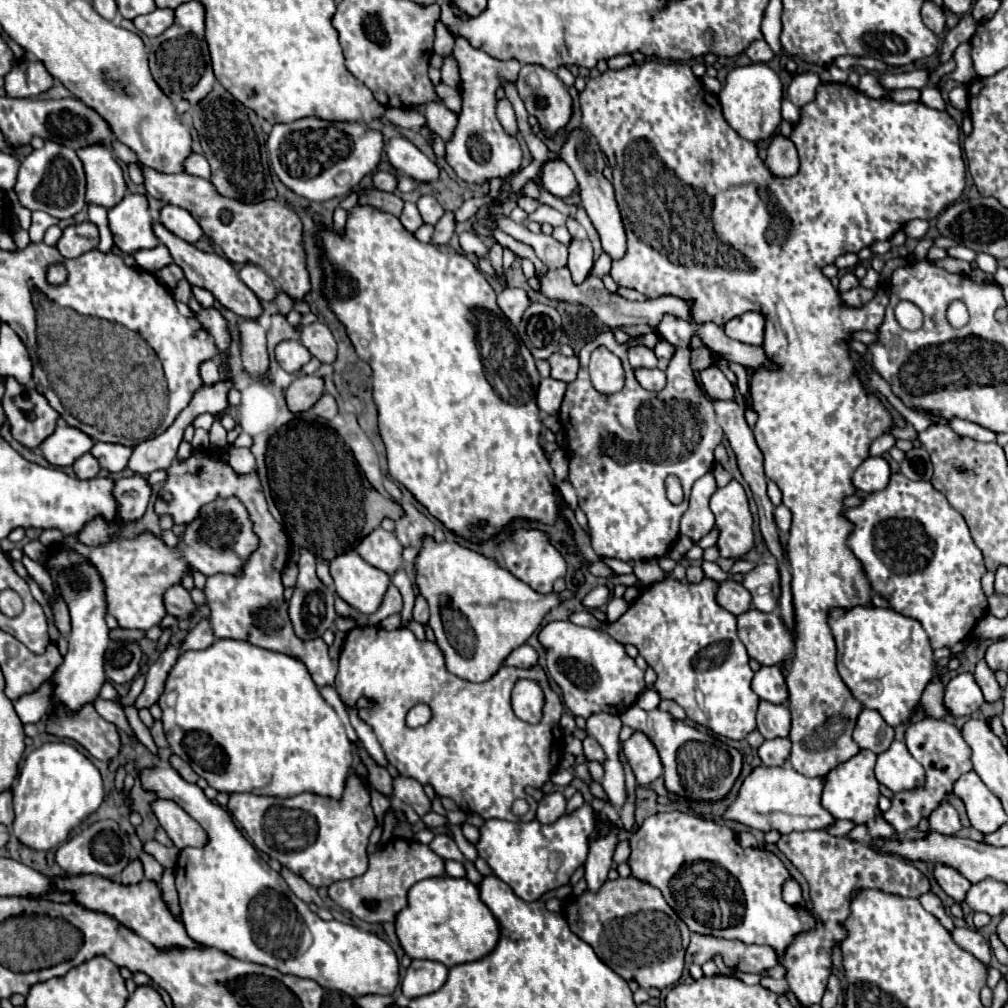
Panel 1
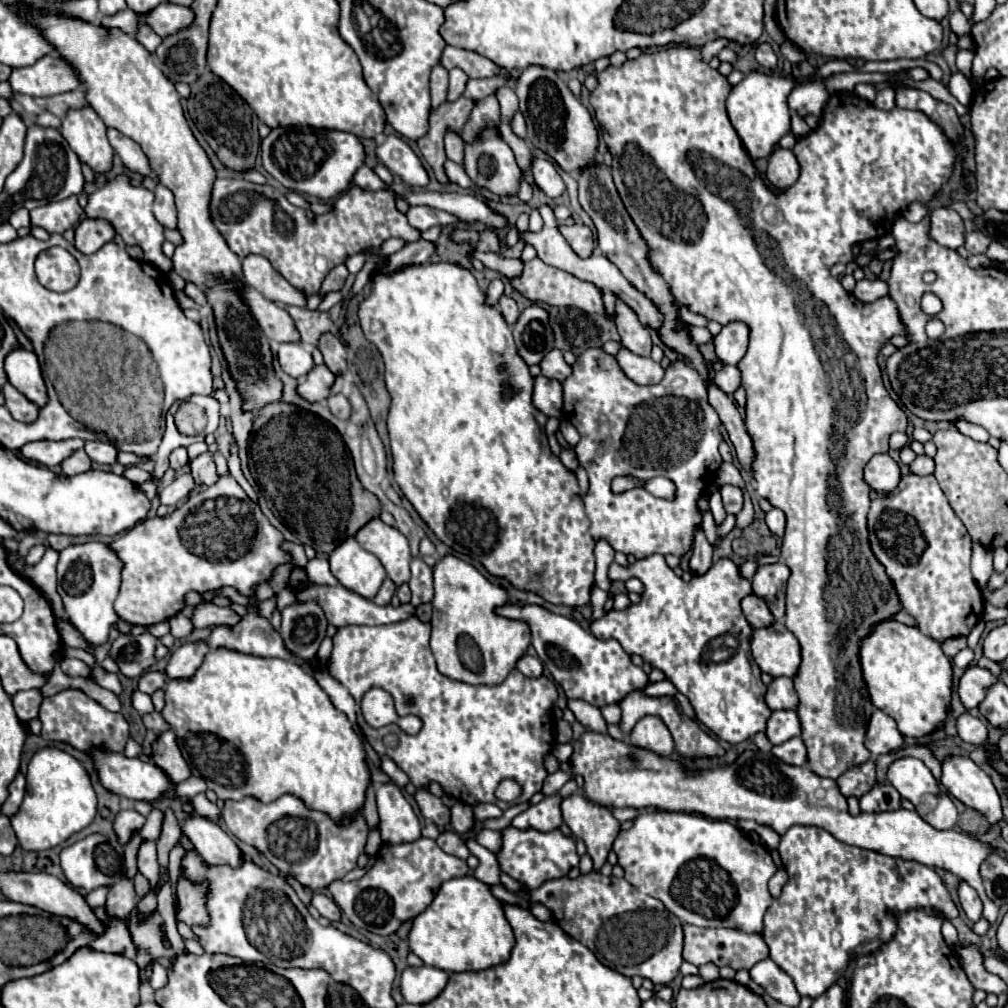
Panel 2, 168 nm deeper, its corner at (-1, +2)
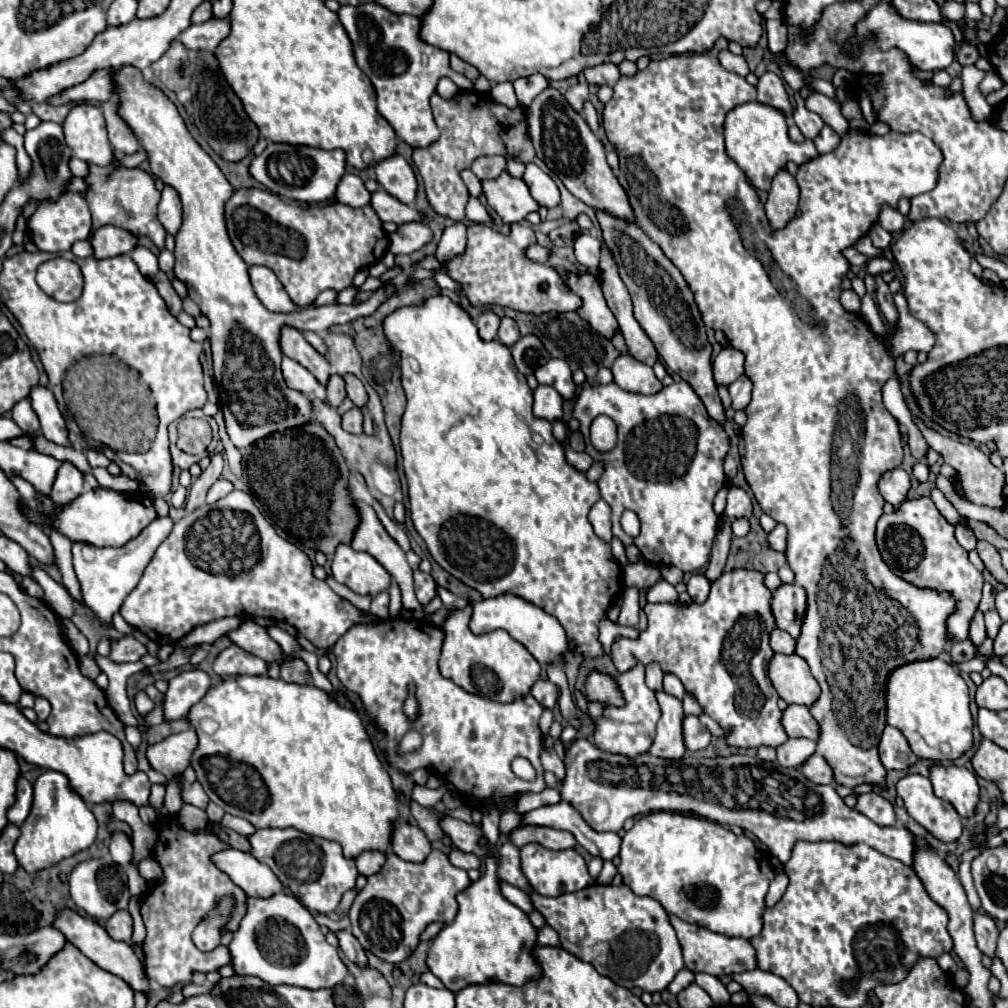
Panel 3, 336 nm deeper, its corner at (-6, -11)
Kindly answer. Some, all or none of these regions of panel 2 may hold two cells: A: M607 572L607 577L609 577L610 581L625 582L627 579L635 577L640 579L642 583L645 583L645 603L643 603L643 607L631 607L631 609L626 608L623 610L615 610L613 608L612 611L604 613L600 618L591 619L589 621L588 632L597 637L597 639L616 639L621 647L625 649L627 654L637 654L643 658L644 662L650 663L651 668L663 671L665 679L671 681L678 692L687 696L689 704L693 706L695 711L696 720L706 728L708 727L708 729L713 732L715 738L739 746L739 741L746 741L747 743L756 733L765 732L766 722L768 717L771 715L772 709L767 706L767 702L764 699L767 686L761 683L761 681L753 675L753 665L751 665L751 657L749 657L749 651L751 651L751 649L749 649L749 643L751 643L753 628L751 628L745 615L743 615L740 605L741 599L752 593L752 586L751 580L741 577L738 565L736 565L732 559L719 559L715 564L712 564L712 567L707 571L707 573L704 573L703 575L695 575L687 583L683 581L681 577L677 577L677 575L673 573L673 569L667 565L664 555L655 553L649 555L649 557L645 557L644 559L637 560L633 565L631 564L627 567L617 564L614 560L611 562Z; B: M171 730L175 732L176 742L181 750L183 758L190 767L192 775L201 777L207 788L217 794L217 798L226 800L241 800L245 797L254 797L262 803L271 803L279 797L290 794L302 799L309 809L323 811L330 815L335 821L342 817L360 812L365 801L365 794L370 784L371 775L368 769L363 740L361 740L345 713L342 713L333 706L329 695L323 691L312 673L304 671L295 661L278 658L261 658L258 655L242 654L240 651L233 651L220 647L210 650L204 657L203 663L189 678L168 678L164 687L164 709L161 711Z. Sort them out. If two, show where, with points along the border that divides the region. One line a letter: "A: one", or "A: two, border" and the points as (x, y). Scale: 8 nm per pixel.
A: one
B: one

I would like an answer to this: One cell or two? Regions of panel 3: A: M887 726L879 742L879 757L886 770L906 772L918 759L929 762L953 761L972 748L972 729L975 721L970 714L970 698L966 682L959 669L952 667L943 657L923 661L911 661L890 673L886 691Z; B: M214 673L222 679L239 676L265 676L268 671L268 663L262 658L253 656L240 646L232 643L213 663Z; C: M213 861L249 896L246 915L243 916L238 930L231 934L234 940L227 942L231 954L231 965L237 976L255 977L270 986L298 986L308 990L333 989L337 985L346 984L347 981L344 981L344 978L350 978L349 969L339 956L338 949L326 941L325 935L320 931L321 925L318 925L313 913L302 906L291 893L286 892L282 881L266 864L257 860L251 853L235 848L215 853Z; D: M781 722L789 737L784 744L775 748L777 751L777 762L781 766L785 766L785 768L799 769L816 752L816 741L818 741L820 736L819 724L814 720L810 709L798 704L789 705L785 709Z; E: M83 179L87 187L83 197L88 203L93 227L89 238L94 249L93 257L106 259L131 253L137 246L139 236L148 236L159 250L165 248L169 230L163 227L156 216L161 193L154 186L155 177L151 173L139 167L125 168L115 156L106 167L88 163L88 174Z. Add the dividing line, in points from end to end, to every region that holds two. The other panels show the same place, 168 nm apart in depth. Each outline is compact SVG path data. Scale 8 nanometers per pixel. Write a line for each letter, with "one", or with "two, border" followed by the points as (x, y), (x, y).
A: two, border (887, 725), (893, 725), (905, 737), (909, 748), (918, 758)
B: one
C: two, border (285, 892), (279, 892), (269, 897), (249, 897)
D: two, border (788, 737), (807, 737), (815, 741)
E: two, border (93, 231), (102, 225), (110, 224), (122, 227), (137, 237)

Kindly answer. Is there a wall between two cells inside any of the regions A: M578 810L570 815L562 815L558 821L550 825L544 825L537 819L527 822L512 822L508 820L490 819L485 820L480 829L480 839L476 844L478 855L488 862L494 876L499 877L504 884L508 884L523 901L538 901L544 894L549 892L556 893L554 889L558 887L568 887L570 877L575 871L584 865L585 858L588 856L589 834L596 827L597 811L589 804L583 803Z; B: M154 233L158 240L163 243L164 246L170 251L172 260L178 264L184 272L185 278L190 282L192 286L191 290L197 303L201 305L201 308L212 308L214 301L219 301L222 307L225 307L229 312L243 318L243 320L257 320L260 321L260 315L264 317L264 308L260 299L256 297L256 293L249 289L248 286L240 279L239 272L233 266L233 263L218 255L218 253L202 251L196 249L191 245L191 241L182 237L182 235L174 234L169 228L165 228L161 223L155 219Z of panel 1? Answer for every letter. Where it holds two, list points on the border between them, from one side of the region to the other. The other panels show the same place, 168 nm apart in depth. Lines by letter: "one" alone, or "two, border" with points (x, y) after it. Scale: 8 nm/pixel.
A: one
B: two, border (192, 286), (204, 288), (212, 295), (214, 300)

